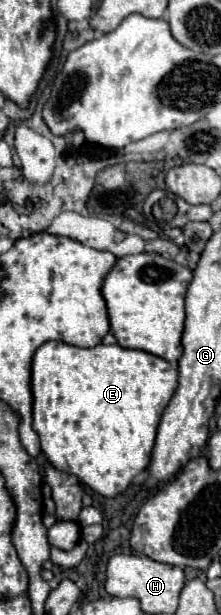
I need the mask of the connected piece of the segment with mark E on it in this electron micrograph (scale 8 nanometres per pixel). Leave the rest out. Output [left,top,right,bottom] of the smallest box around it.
[31,342,177,496]

